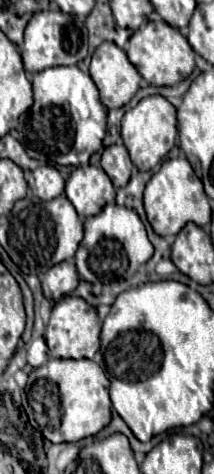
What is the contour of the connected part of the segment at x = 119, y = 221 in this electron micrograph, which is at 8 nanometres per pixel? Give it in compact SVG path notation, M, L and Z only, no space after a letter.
M108 204L96 216L84 220L84 240L76 252L78 274L88 282L108 284L120 278L130 278L140 264L148 262L154 248L146 236L146 228L140 216L134 210L128 210L118 204Z

